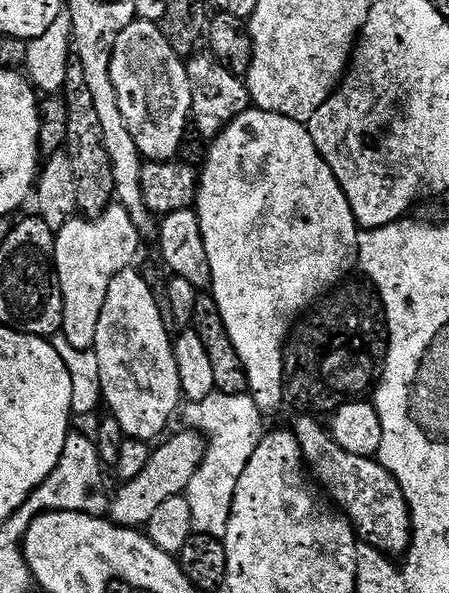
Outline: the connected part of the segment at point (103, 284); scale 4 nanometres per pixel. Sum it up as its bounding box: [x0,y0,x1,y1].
[54,203,142,349]

